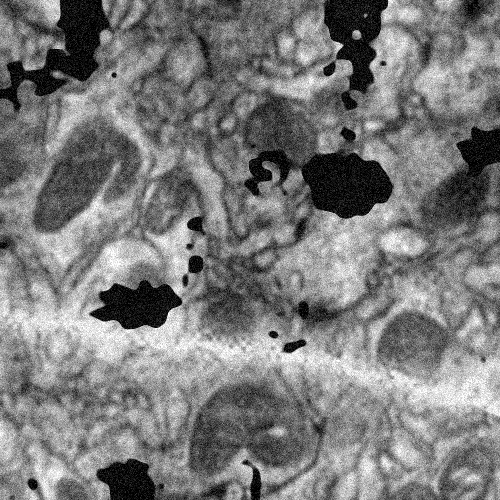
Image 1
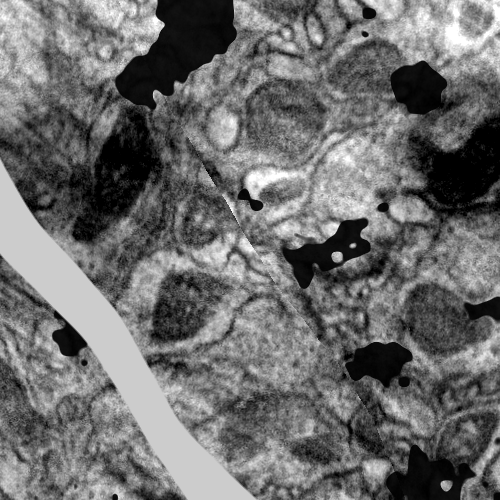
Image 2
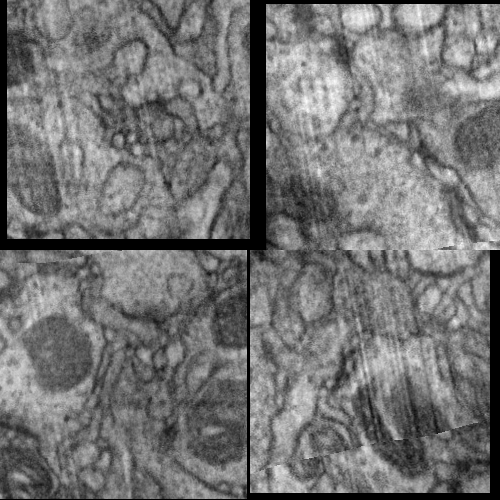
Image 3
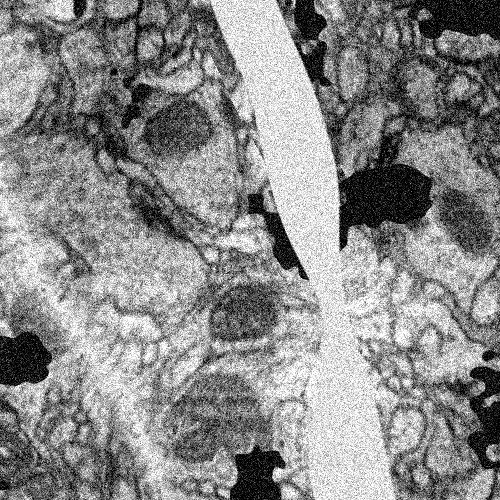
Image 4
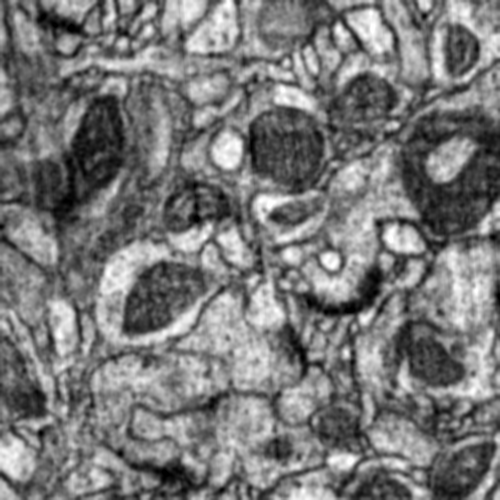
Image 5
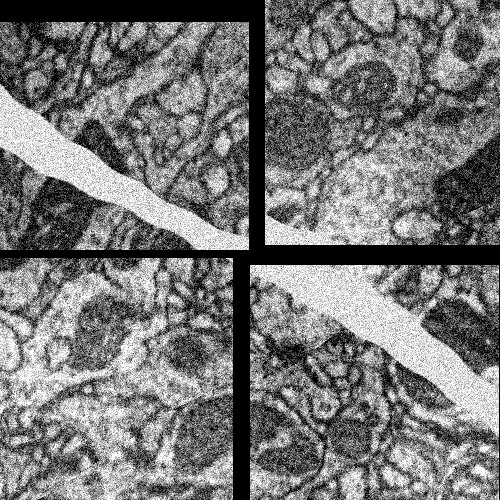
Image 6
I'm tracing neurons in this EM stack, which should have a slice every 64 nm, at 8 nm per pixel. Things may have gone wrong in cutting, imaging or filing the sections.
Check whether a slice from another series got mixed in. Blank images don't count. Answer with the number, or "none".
none

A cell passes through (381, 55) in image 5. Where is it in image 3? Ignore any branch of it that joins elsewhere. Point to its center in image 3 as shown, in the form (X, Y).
(420, 13)

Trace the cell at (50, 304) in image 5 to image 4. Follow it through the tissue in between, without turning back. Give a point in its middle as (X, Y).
(486, 307)

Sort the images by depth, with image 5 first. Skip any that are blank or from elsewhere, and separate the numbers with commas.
5, 2, 6, 1, 3, 4

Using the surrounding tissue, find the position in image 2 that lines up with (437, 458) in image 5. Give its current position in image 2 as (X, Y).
(440, 428)

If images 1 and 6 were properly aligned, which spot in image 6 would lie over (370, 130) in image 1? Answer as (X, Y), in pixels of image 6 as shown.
(386, 120)

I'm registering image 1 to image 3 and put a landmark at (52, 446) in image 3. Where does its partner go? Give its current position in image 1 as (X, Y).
(437, 447)

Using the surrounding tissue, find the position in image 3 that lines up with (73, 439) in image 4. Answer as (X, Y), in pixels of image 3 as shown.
(95, 465)

